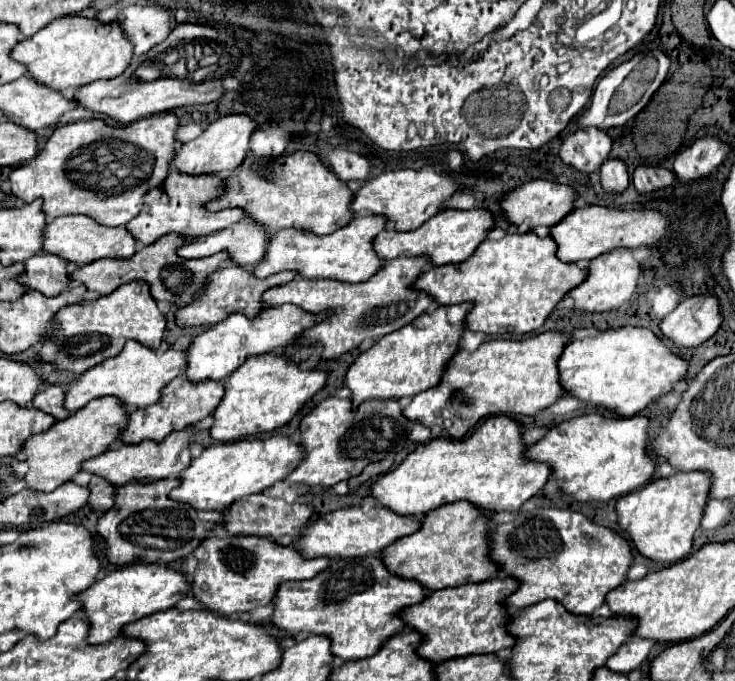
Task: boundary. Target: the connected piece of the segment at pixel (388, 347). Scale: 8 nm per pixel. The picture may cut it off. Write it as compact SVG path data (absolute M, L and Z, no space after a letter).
M473 303L439 305L435 311L417 317L413 323L387 333L371 349L363 351L347 371L345 385L353 391L353 407L367 399L391 399L407 397L433 387L447 371L447 361L459 351L459 341L465 333L465 317Z

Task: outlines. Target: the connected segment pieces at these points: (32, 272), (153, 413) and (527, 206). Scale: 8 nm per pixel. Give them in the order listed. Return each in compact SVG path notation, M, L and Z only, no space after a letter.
M39 253L33 259L25 261L25 275L19 281L27 289L35 289L35 291L41 291L47 297L53 297L53 295L59 295L63 289L69 287L69 283L71 283L71 279L67 279L69 267L71 267L71 263L63 263L63 259L55 259L55 255L43 255L43 253Z
M179 375L163 389L163 397L159 403L131 413L129 427L123 431L121 439L125 443L141 443L143 439L153 439L153 441L165 439L171 431L189 427L189 425L205 419L209 413L215 411L215 407L219 405L219 399L223 399L223 381L187 383L187 379L183 379L183 375Z
M537 179L537 181L527 181L519 189L507 193L505 199L501 201L501 209L503 209L505 219L509 219L513 225L521 225L525 219L529 219L533 227L537 227L537 225L553 227L555 223L559 223L559 219L563 219L563 215L567 215L567 211L575 209L573 205L575 205L577 197L579 197L579 193L571 185Z

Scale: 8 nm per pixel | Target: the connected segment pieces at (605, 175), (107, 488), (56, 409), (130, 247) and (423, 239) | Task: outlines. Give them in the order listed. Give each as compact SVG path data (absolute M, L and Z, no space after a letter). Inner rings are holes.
M615 157L615 159L607 159L607 163L603 163L601 167L601 185L607 193L621 193L629 183L629 175L627 175L627 165L623 159Z
M91 473L89 475L89 489L91 489L91 499L89 499L89 505L93 509L109 509L113 503L115 503L115 493L117 493L117 487L111 485L105 477L101 475L95 475Z
M53 383L53 385L47 385L41 393L35 395L33 407L53 415L55 419L67 419L71 413L63 407L63 399L65 399L65 389L61 385Z
M67 215L55 217L45 229L45 253L55 253L75 265L87 265L103 257L131 257L135 253L137 241L131 239L127 227L103 227L103 223L91 219L89 215Z
M447 209L427 223L423 223L419 229L413 231L395 231L385 229L375 237L375 251L383 259L395 259L395 257L415 257L415 255L429 255L431 263L445 265L445 263L459 263L463 259L469 259L469 255L483 243L493 229L497 217L489 209Z

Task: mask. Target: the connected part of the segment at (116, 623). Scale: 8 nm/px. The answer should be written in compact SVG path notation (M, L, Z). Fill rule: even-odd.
M145 561L125 565L103 577L101 581L93 583L87 591L79 593L83 609L87 611L87 621L91 623L91 633L87 641L95 645L107 643L123 633L123 625L137 621L145 615L171 609L175 603L185 599L189 591L191 591L189 577L167 565L145 563Z

